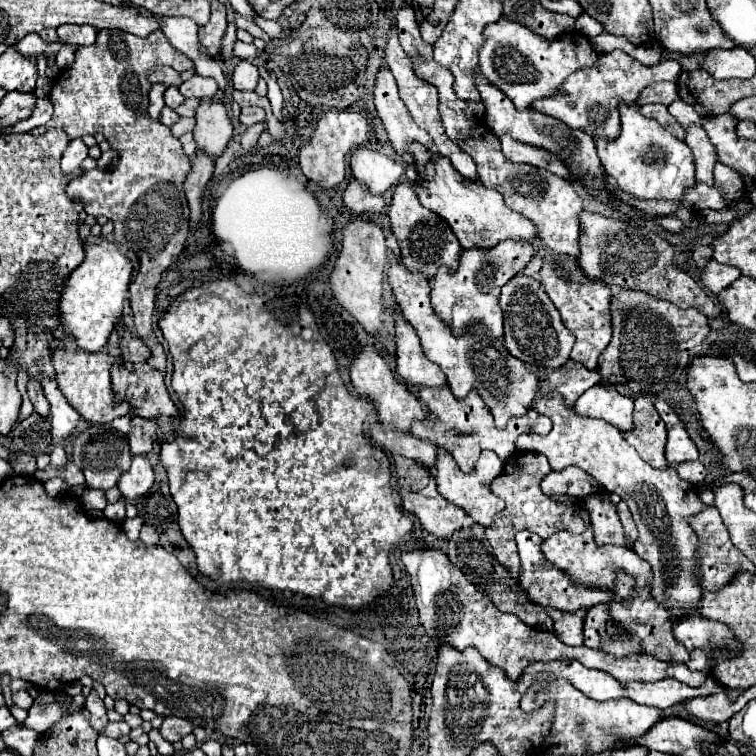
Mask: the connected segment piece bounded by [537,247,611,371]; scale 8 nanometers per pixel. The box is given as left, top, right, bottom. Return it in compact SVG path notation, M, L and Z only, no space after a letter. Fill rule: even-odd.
M541 247L541 251L537 251L537 253L543 259L541 281L545 285L545 291L547 291L549 299L553 301L553 305L559 309L563 325L577 339L575 347L571 351L571 359L579 361L589 371L597 371L599 355L603 353L603 349L611 341L611 289L609 289L609 285L585 277L571 257L565 257L565 255L563 257L561 255L555 257L555 253L549 251L549 247ZM553 263L561 263L573 275L573 283L565 283L559 275L555 275Z

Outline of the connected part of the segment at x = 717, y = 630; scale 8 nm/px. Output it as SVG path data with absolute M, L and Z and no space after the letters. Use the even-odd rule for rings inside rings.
M699 613L683 617L673 625L675 641L679 641L691 655L687 667L693 671L709 671L711 663L707 657L709 647L713 645L733 645L733 633L723 623L703 619Z

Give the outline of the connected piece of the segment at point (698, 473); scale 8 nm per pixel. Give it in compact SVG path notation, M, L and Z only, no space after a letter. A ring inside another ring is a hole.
M685 461L677 465L677 473L681 475L681 479L693 483L693 485L703 485L705 477L707 477L707 469L701 461Z

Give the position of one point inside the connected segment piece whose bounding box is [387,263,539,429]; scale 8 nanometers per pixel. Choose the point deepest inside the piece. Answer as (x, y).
(473, 362)

